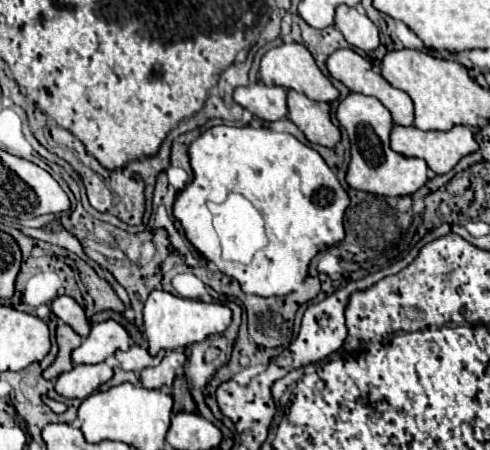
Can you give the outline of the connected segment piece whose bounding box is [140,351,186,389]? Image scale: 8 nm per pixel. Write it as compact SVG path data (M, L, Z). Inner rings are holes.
M182 351L168 353L160 365L146 367L140 371L140 385L146 389L162 389L172 387L172 381L176 377L178 367L182 367L186 361L186 355Z

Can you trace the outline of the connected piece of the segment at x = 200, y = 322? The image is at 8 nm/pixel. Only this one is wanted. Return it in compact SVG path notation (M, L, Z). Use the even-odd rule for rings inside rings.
M152 291L144 305L144 335L150 345L150 353L156 355L160 349L180 349L198 343L210 335L226 331L232 321L230 307L222 303L204 303L194 299L182 299L166 291Z

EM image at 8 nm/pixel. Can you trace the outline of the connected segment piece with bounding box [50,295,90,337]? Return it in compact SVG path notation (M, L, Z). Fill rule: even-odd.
M68 295L56 297L52 301L50 309L54 311L56 317L60 317L64 323L68 323L80 337L88 337L90 323L86 319L86 313L84 313L84 309L72 297L68 297Z

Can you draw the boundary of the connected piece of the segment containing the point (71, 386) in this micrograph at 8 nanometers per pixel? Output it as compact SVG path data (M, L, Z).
M96 363L96 365L74 365L68 373L62 373L54 389L62 397L78 397L84 399L98 391L100 385L112 379L112 369L106 363Z

